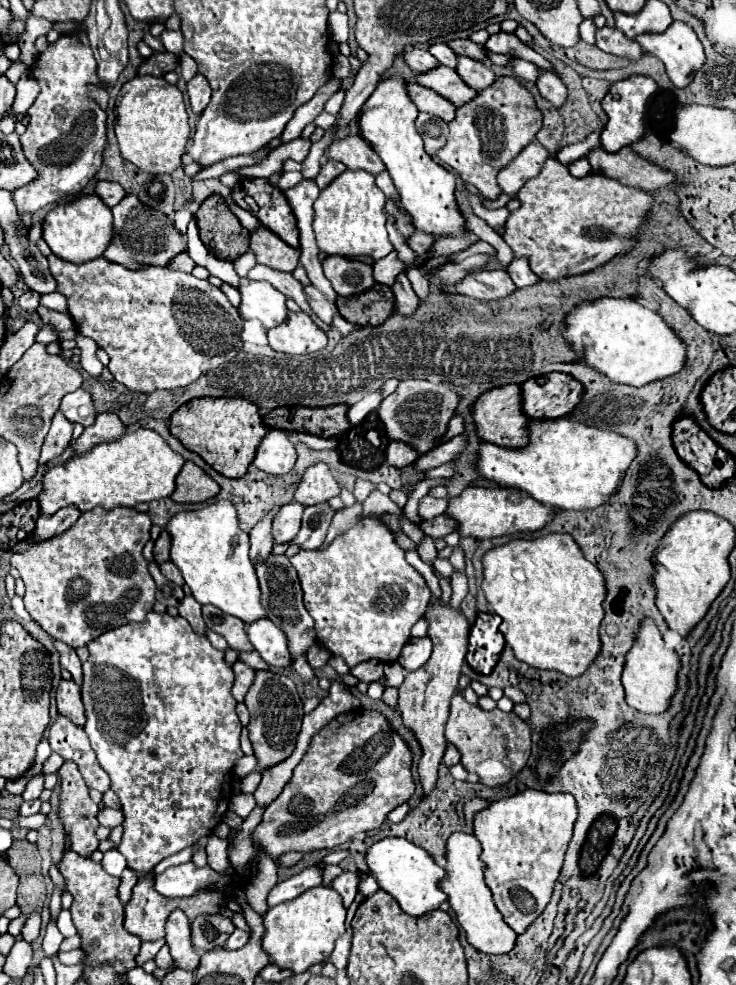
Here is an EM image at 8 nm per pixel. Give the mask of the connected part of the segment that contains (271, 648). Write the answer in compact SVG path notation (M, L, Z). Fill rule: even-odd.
M258 620L256 624L250 624L248 638L266 664L274 668L288 668L292 664L286 634L270 620Z

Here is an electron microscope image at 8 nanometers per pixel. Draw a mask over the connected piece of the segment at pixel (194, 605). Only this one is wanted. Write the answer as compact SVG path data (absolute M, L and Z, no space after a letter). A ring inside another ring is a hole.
M186 596L180 606L178 606L178 612L182 618L186 618L190 622L190 626L198 632L198 634L204 634L206 630L206 624L204 624L204 618L202 618L202 606L192 598L192 596Z

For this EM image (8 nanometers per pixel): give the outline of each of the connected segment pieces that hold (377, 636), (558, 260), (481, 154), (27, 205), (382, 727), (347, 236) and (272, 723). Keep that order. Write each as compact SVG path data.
M360 518L354 528L336 536L328 548L300 550L290 562L298 570L304 606L314 618L318 642L334 656L342 656L350 668L364 660L394 662L400 656L402 646L410 640L410 628L424 616L424 608L432 596L424 576L406 562L404 550L396 544L394 534L384 528L380 518Z
M556 158L546 160L540 174L522 186L518 198L522 206L510 214L504 240L514 250L514 256L526 258L532 272L546 282L592 272L632 252L654 204L648 192L624 186L620 180L600 172L574 178Z
M498 78L492 88L478 92L476 100L456 108L456 118L450 122L450 134L438 158L446 162L464 182L472 184L486 200L500 196L496 174L506 168L528 146L542 128L542 112L532 94L516 78Z
M84 30L62 34L40 54L32 66L40 84L40 96L28 108L30 124L20 136L24 156L40 172L40 180L12 192L20 212L36 212L68 194L78 194L98 172L106 144L106 112L88 96L88 86L100 86L96 60Z
M364 708L340 714L312 736L304 758L294 768L294 774L280 796L266 808L264 818L254 830L252 838L260 844L260 850L274 858L280 858L286 852L306 854L324 848L338 848L350 842L356 832L380 828L380 824L396 806L410 800L414 794L414 778L410 766L412 750L408 742L388 724L384 714Z
M352 170L342 172L338 178L332 180L332 184L320 190L320 196L314 202L314 232L320 252L328 256L368 256L372 260L388 256L394 246L386 232L384 204L386 198L374 184L372 174Z
M256 672L256 680L248 690L244 704L250 710L248 736L254 748L258 770L262 772L284 762L296 748L296 738L304 718L302 700L296 684L288 676L282 676L278 672Z

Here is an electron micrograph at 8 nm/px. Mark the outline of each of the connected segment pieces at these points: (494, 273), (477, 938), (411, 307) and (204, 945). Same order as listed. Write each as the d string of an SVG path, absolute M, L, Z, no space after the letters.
M482 270L458 282L456 290L458 294L472 296L482 302L494 302L504 296L510 296L516 290L516 286L504 270Z
M454 832L448 838L448 854L446 854L448 876L442 882L442 890L448 894L448 902L456 912L460 926L466 930L468 944L472 944L476 950L484 954L502 956L516 946L518 934L512 932L512 928L502 920L500 912L494 906L492 892L484 882L486 864L480 860L480 854L482 854L480 842L474 836L468 836L464 832Z
M402 272L396 282L392 284L392 292L394 292L394 304L396 304L396 312L402 316L412 316L418 310L418 296L414 294L410 280L406 278L406 274Z
M202 914L192 922L192 942L198 950L224 948L228 936L234 932L230 918L222 914Z

